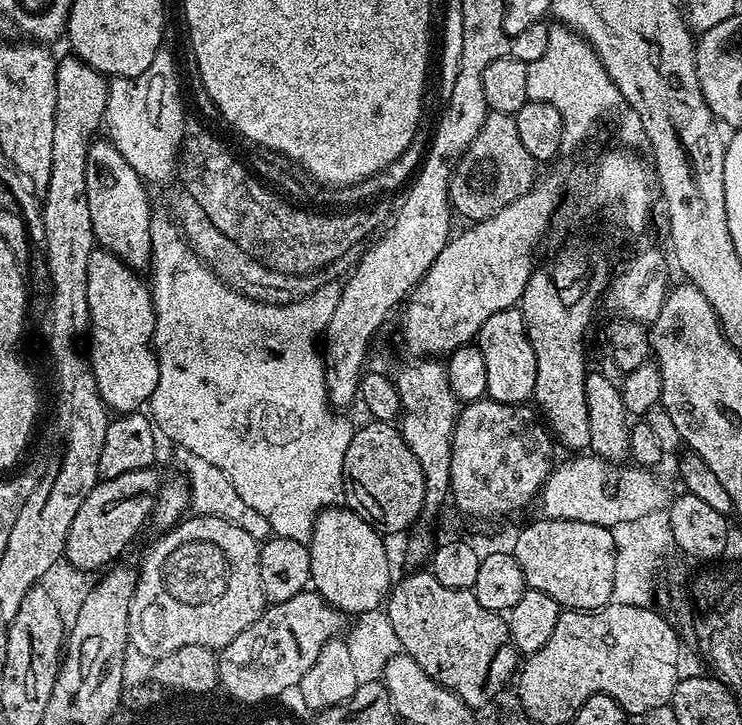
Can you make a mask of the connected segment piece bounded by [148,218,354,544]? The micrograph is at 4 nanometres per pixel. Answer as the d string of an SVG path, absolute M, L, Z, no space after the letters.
M153 219L150 230L152 243L152 262L150 273L150 291L154 306L155 334L153 348L156 351L156 361L159 364L158 384L148 403L148 412L161 437L181 444L181 449L190 454L198 454L205 462L210 462L230 478L234 490L244 499L253 510L266 517L270 522L273 533L282 538L294 538L294 542L307 544L312 539L312 527L316 515L324 508L339 505L344 500L344 463L346 462L346 446L350 446L350 438L354 431L354 424L339 411L333 409L328 402L328 390L324 377L324 357L318 347L318 338L323 337L328 329L330 318L334 314L335 305L324 303L315 308L312 305L298 306L270 306L259 304L257 308L216 308L210 304L210 294L206 294L206 276L192 276L190 272L191 246L179 223L171 224L168 220Z

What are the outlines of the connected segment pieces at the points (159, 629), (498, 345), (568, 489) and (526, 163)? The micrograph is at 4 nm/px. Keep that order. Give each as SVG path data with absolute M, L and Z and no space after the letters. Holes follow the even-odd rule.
M189 515L180 521L175 528L169 528L163 533L164 544L160 544L156 548L156 552L160 557L152 556L148 560L148 573L143 573L142 582L137 583L136 593L130 602L130 622L128 623L128 638L133 649L137 648L144 656L155 658L165 656L174 650L178 650L178 646L206 646L213 650L225 648L230 642L234 642L234 638L238 634L242 634L242 630L246 630L246 626L250 626L261 616L266 607L264 599L264 591L262 590L262 578L258 574L258 558L260 557L260 544L254 538L250 538L250 534L246 534L246 530L238 530L238 526L234 526L234 522L226 522L222 518L214 518L213 516ZM160 568L164 568L164 576L159 576Z
M519 307L498 310L482 322L478 343L486 362L486 396L507 404L528 404L535 394L535 354Z
M576 454L572 458L565 464L557 463L544 483L538 497L543 519L594 522L612 529L618 522L633 521L669 503L670 495L649 469L628 462L609 462L595 454Z
M489 111L482 130L478 130L478 138L474 138L474 142L470 142L466 154L452 171L452 181L448 187L448 201L452 204L453 213L457 217L465 216L468 222L490 218L495 212L510 206L510 202L522 198L522 194L530 191L538 179L536 168L538 168L538 162L534 158L530 158L526 146L522 146L522 138L518 138L515 115Z

